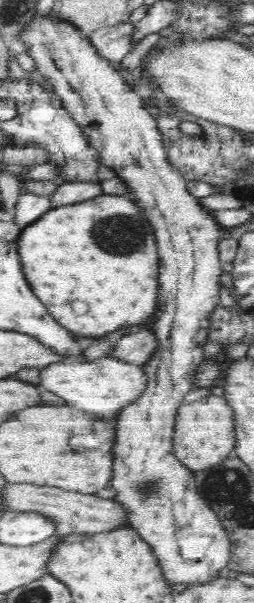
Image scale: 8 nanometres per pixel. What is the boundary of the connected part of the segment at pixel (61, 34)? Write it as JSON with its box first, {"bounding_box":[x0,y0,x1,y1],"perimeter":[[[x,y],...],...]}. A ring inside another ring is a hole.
{"bounding_box":[20,17,230,585],"perimeter":[[[48,17],[38,18],[37,22],[33,22],[25,32],[23,32],[20,38],[21,42],[27,47],[27,51],[33,59],[37,61],[37,70],[47,78],[54,86],[53,92],[60,98],[63,107],[69,112],[69,115],[73,118],[73,121],[81,128],[83,135],[87,138],[90,147],[98,152],[100,158],[98,162],[104,164],[106,167],[111,168],[117,176],[122,179],[125,187],[128,188],[128,192],[125,195],[128,199],[134,200],[135,203],[139,204],[139,209],[149,217],[151,225],[153,227],[155,236],[158,238],[158,254],[159,254],[159,292],[158,292],[158,308],[155,311],[156,320],[154,326],[152,327],[157,331],[157,337],[161,341],[161,350],[159,354],[155,354],[151,360],[145,363],[145,371],[149,375],[149,386],[147,386],[146,394],[135,404],[127,408],[123,408],[119,414],[116,415],[116,434],[117,434],[117,444],[115,444],[115,474],[111,478],[110,486],[113,486],[117,491],[117,496],[115,499],[123,501],[129,509],[131,509],[131,524],[130,528],[135,529],[139,532],[139,535],[143,537],[151,547],[153,547],[153,552],[159,557],[161,561],[161,568],[165,571],[168,580],[174,583],[183,583],[187,585],[200,585],[207,582],[211,582],[216,578],[215,574],[222,570],[229,560],[229,549],[230,542],[222,527],[222,522],[219,520],[218,516],[215,516],[215,512],[205,504],[203,498],[200,494],[197,494],[197,488],[195,488],[195,471],[189,469],[185,466],[175,455],[175,422],[177,418],[177,411],[179,410],[179,405],[183,402],[183,398],[193,390],[192,388],[192,372],[194,368],[205,358],[203,350],[201,349],[206,341],[206,328],[208,325],[208,314],[211,312],[213,305],[215,303],[219,304],[219,276],[221,274],[221,262],[219,259],[218,245],[219,239],[224,231],[219,224],[217,224],[213,217],[202,210],[202,206],[193,198],[187,191],[185,187],[185,180],[181,178],[179,173],[171,167],[167,162],[166,156],[164,156],[165,151],[163,151],[163,145],[161,145],[161,136],[159,131],[157,131],[157,125],[155,125],[155,120],[152,116],[143,108],[142,98],[135,93],[130,86],[125,82],[125,79],[119,75],[119,71],[111,67],[111,63],[100,56],[95,54],[93,48],[90,47],[87,37],[83,36],[74,26],[70,24],[64,24],[64,22],[54,22]]]}

